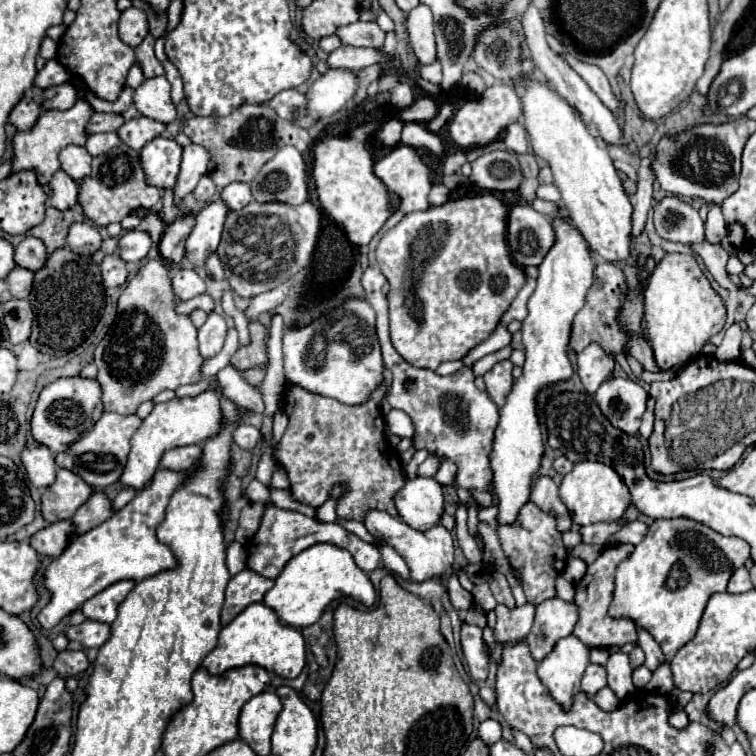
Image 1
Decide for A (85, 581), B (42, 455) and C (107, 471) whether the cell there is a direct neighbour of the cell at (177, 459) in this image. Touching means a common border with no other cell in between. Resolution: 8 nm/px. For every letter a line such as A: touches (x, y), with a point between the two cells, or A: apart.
A: touches (173, 470)
B: apart
C: apart

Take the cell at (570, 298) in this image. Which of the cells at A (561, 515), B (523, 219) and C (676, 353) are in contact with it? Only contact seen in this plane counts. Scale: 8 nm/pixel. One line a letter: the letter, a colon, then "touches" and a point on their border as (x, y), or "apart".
A: touches (531, 491)
B: touches (552, 245)
C: apart

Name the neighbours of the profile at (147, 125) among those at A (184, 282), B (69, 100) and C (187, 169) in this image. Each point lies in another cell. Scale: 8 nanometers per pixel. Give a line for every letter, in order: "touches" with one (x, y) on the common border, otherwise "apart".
A: apart
B: apart
C: apart

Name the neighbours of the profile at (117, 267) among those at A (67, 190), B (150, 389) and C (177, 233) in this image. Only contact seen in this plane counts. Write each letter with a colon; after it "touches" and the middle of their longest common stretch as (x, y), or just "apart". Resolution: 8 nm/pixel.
A: apart
B: touches (126, 281)
C: apart

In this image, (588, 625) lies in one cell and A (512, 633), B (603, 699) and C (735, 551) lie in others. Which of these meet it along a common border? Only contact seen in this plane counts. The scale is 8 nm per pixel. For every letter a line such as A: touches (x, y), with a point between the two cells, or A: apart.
A: apart
B: apart
C: touches (613, 592)

